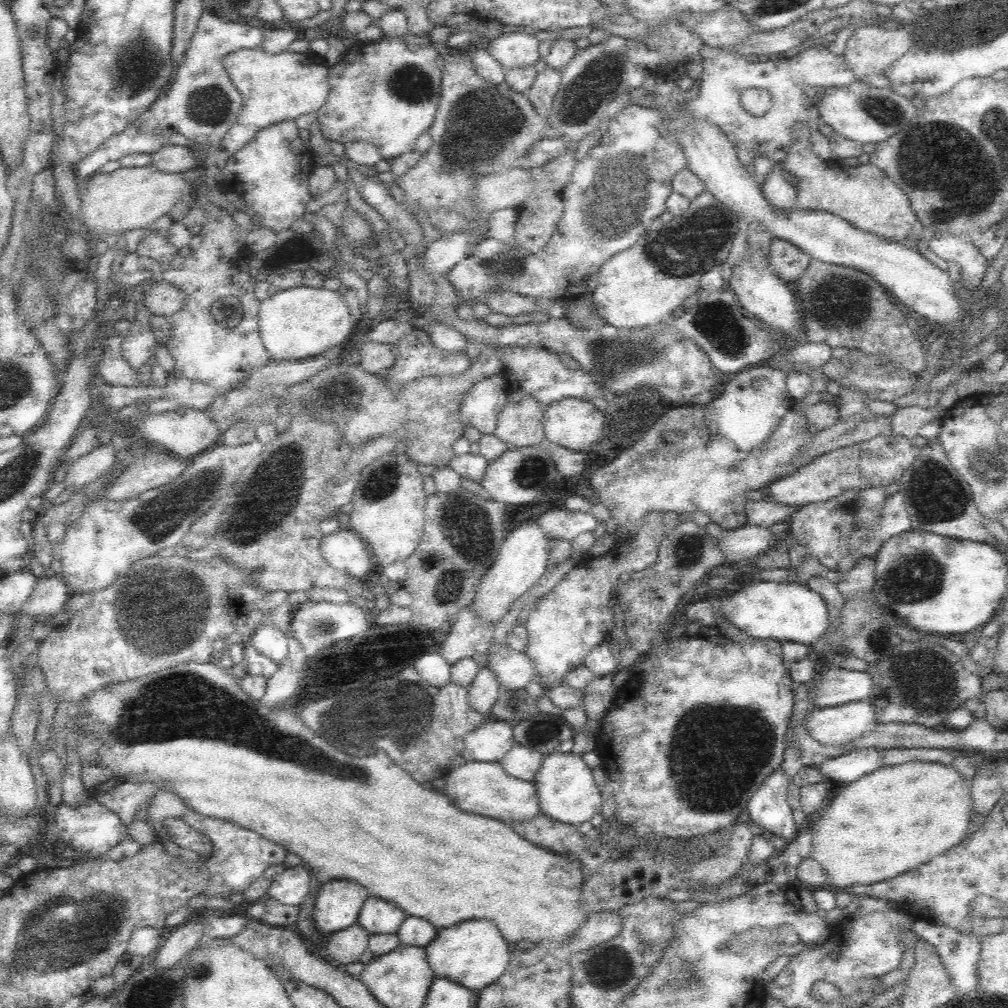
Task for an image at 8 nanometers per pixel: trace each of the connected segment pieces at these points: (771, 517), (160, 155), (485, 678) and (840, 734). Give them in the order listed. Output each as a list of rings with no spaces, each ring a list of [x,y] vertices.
[[[766,497],[760,500],[749,500],[745,504],[747,524],[763,526],[768,529],[773,524],[788,520],[788,517],[796,509],[798,507],[776,504],[775,502],[767,500]]]
[[[164,143],[151,154],[149,166],[168,173],[183,173],[199,167],[198,158],[190,148],[171,143]]]
[[[486,666],[481,667],[467,690],[470,708],[482,715],[490,712],[496,699],[503,691],[498,685],[498,680],[496,680],[494,673]]]
[[[868,700],[834,707],[813,706],[805,719],[807,733],[820,744],[844,746],[872,730],[878,722]]]

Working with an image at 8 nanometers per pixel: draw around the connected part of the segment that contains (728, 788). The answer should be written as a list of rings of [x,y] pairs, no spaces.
[[[684,632],[675,638],[667,633],[656,641],[656,645],[641,658],[642,665],[636,681],[630,679],[617,695],[610,710],[603,716],[597,726],[596,747],[594,750],[600,756],[601,763],[608,775],[609,788],[611,788],[615,802],[615,814],[612,816],[614,824],[619,828],[629,829],[639,838],[678,838],[690,839],[702,837],[716,830],[727,830],[736,824],[740,812],[747,808],[750,797],[762,786],[762,782],[780,768],[786,747],[785,736],[788,724],[794,712],[794,698],[798,696],[797,685],[786,678],[788,664],[782,660],[780,642],[766,642],[758,638],[746,638],[742,642],[706,642],[708,638],[696,636],[694,639]]]

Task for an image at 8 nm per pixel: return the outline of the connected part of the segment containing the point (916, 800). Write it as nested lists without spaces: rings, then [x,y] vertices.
[[[906,762],[900,766],[880,766],[876,770],[861,776],[858,780],[848,783],[846,786],[837,788],[833,797],[830,797],[828,806],[823,809],[823,812],[818,820],[813,821],[812,824],[807,826],[811,829],[812,833],[812,846],[811,846],[811,857],[820,864],[822,871],[826,874],[826,885],[830,885],[830,889],[835,888],[840,890],[847,890],[850,886],[854,887],[857,885],[874,884],[874,882],[882,882],[882,880],[890,880],[898,874],[904,874],[908,870],[914,870],[918,868],[920,864],[932,860],[934,856],[938,854],[944,854],[946,850],[950,850],[952,846],[956,846],[962,836],[964,836],[964,830],[968,826],[968,813],[971,808],[972,799],[969,793],[969,780],[966,780],[963,775],[958,772],[952,765],[944,766],[936,762]]]

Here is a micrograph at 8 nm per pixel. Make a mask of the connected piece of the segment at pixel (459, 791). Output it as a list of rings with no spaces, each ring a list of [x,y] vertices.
[[[465,762],[447,770],[442,776],[445,778],[442,792],[463,812],[507,823],[530,820],[541,812],[534,783],[510,776],[500,762]]]

